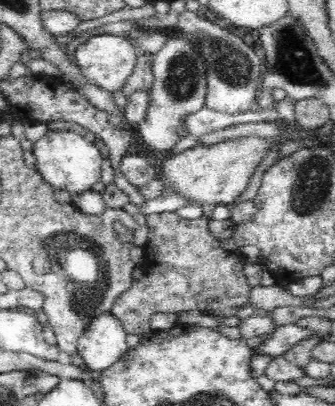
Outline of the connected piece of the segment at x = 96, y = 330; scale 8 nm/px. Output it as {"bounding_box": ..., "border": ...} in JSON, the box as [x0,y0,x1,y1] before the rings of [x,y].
{"bounding_box":[76,311,126,377],"border":[[[110,311],[91,321],[76,349],[93,377],[101,376],[126,352],[125,335],[121,322]]]}

